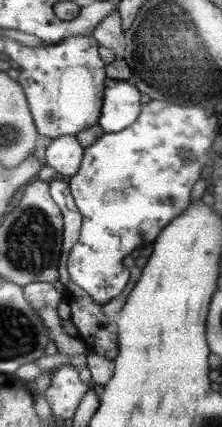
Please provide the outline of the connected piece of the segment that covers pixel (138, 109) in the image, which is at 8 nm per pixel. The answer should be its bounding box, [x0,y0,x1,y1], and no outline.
[99,78,143,133]

